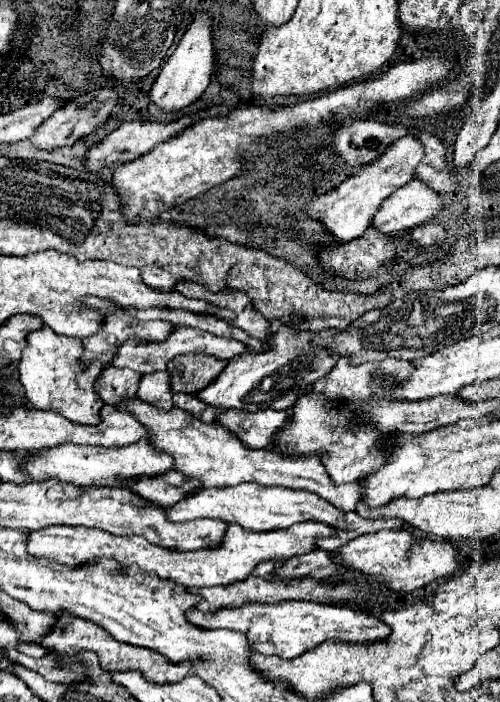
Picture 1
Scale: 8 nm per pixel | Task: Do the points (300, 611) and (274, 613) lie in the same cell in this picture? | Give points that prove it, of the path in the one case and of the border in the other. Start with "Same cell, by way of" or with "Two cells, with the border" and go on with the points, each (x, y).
Same cell, by way of (287, 610)

